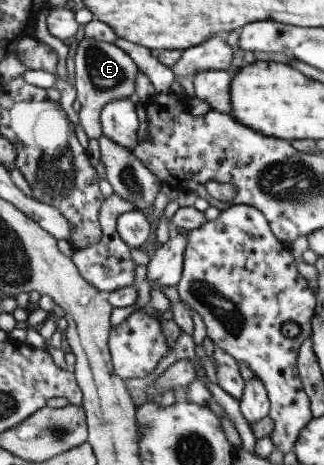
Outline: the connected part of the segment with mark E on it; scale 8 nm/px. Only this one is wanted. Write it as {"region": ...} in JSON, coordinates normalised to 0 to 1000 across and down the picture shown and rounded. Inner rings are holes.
{"region":[[[253,82],[228,101],[228,187],[238,219],[247,219],[247,234],[235,245],[269,299],[299,301],[315,297],[309,237],[358,211],[395,211],[410,202],[423,146],[380,108],[330,90],[299,88],[287,82]]]}

